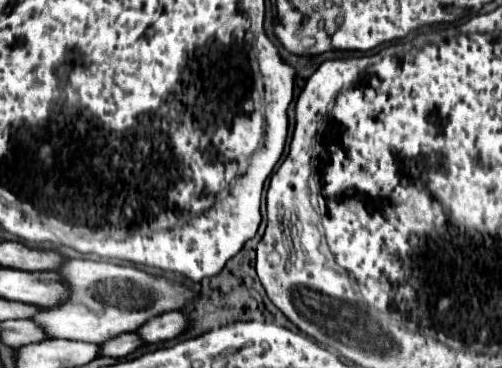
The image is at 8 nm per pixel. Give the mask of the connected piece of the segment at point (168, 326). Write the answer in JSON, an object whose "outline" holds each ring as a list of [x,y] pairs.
{"outline":[[[163,312],[161,316],[153,316],[135,332],[143,342],[161,342],[171,340],[187,328],[187,318],[183,312]]]}

